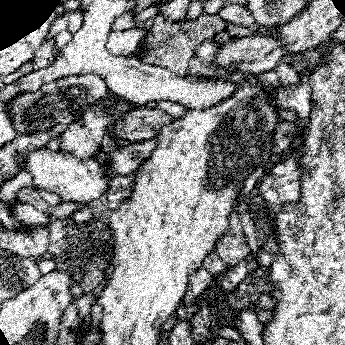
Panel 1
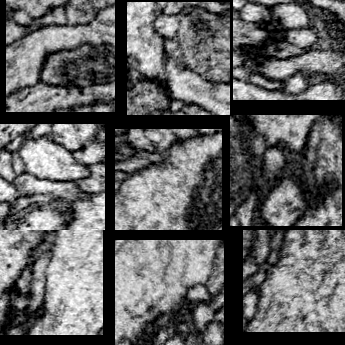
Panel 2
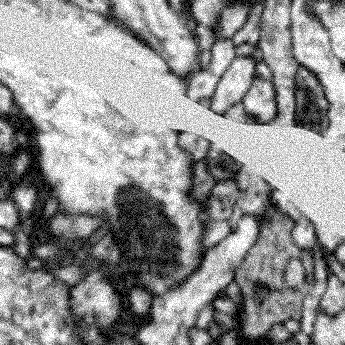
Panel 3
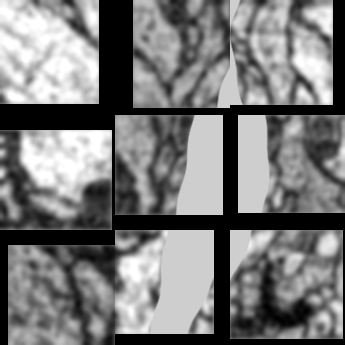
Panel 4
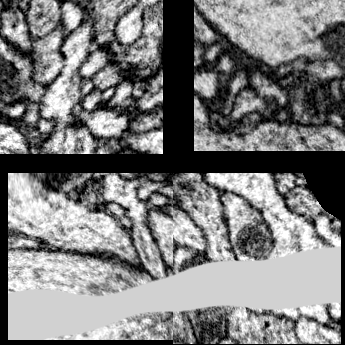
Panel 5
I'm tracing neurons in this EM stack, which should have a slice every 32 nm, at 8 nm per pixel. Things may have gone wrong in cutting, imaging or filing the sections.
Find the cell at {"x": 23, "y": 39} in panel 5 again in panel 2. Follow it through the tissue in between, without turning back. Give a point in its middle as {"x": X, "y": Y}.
{"x": 137, "y": 161}

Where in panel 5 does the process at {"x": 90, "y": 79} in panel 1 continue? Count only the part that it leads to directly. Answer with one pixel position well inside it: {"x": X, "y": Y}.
{"x": 249, "y": 235}

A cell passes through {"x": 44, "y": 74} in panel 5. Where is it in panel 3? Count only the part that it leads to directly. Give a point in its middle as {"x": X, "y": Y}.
{"x": 216, "y": 232}

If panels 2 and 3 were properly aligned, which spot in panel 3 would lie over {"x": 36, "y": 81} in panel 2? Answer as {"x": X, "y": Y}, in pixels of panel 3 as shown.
{"x": 297, "y": 58}

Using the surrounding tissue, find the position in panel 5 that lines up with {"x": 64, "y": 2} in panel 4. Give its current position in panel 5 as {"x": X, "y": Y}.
{"x": 27, "y": 240}

